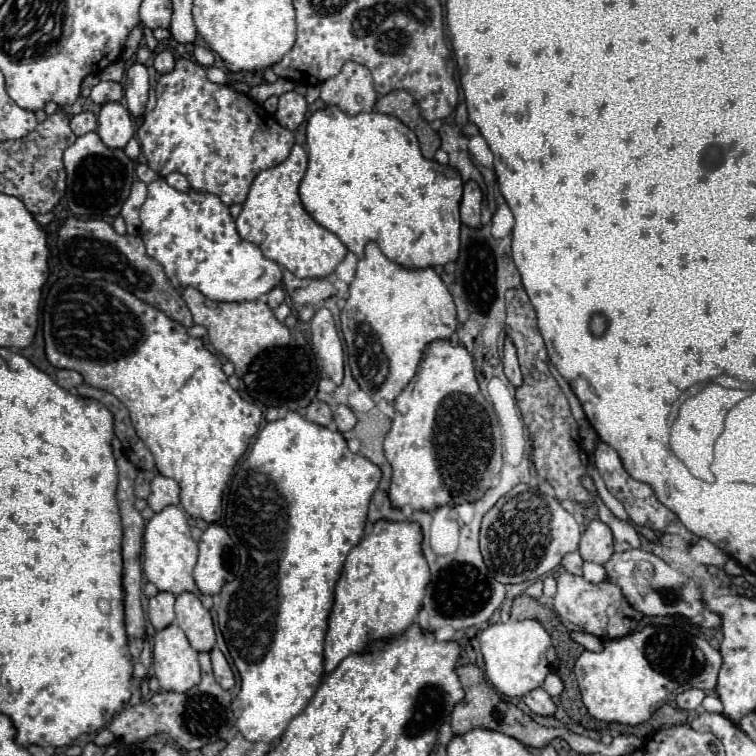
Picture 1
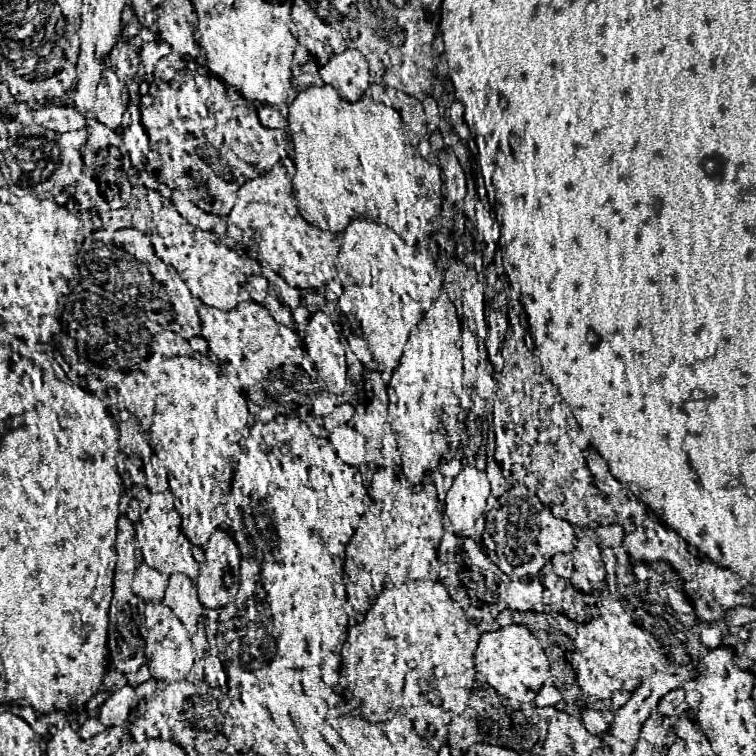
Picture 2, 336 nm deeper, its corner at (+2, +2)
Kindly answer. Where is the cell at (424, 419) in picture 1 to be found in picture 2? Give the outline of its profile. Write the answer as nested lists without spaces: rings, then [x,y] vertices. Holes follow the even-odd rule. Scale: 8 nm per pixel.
[[[436,300],[424,318],[418,320],[416,328],[412,328],[404,354],[388,384],[388,422],[396,438],[404,474],[410,482],[434,470],[442,456],[462,460],[466,420],[470,410],[474,412],[468,386],[462,378],[462,332],[464,324],[458,310],[446,300]]]

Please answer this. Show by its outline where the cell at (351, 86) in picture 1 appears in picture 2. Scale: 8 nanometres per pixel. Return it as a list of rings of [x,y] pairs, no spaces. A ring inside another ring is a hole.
[[[344,48],[326,64],[322,64],[318,76],[322,82],[332,84],[340,92],[340,98],[348,102],[354,102],[364,96],[370,82],[366,58],[352,48]]]

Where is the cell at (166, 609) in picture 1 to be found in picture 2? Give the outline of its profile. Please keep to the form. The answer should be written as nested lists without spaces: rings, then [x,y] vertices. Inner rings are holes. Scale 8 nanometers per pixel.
[[[142,564],[142,566],[138,566],[138,570],[134,574],[132,594],[138,596],[140,600],[144,600],[146,604],[152,604],[152,602],[160,602],[164,598],[166,586],[168,586],[166,576],[148,568],[146,564]]]

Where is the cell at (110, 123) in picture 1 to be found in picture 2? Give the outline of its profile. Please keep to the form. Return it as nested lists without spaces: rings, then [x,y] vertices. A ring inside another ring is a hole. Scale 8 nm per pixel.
[[[112,70],[104,72],[100,84],[96,88],[96,104],[94,104],[94,120],[106,124],[108,128],[118,128],[122,120],[122,112],[128,98],[124,94],[124,84]]]

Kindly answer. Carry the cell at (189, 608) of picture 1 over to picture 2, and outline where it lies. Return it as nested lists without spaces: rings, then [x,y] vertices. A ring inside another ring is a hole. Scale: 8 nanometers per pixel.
[[[172,574],[168,578],[168,590],[162,602],[172,610],[172,614],[180,620],[180,626],[188,634],[196,632],[196,628],[204,620],[204,606],[196,598],[194,584],[182,574]]]

